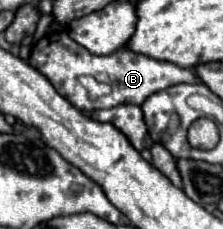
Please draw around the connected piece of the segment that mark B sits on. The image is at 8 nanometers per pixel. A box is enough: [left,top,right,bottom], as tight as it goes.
[30,31,200,111]

